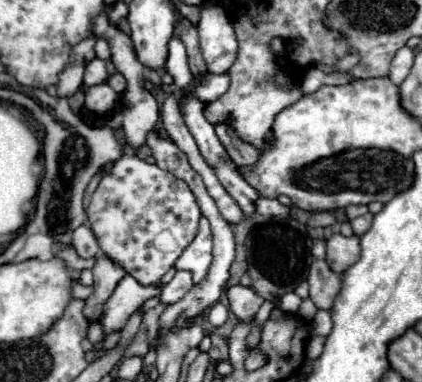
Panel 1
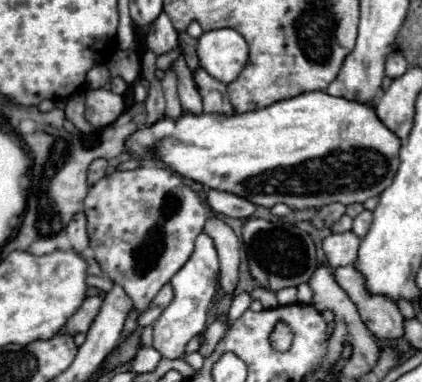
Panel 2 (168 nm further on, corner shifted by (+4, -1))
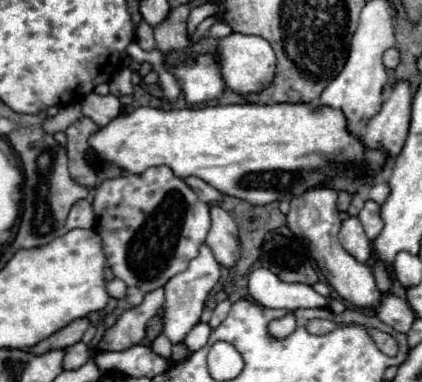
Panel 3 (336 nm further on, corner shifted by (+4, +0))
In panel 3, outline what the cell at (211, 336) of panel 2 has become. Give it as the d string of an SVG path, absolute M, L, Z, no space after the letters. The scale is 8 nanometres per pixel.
M226 299L226 301L222 301L222 303L218 303L216 305L216 309L214 309L214 313L212 313L212 319L210 319L210 327L212 329L216 329L224 319L226 319L226 315L228 315L228 311L230 311L230 301Z

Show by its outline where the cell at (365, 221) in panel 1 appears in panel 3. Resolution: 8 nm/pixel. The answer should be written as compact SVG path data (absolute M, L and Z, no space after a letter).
M366 201L364 209L358 213L358 219L368 235L370 241L374 241L378 237L378 233L382 231L382 219L380 219L380 205L374 201Z

